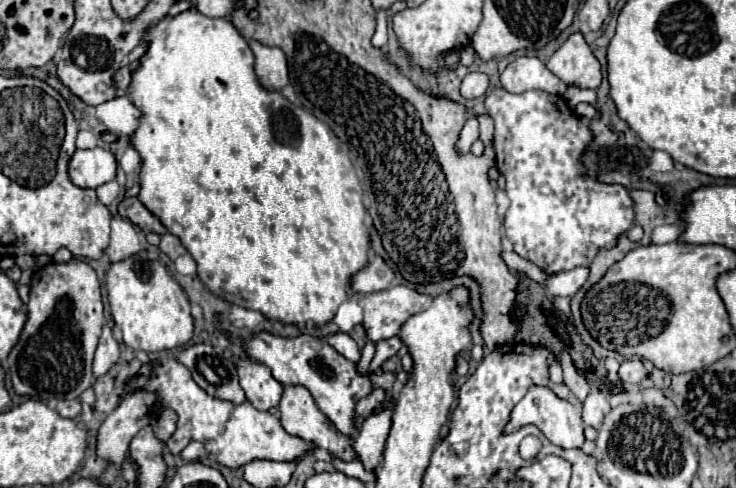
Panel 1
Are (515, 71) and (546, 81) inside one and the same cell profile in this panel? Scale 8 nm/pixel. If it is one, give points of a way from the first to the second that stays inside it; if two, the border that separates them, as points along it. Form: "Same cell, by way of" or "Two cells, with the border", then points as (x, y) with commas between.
Same cell, by way of (531, 80)

